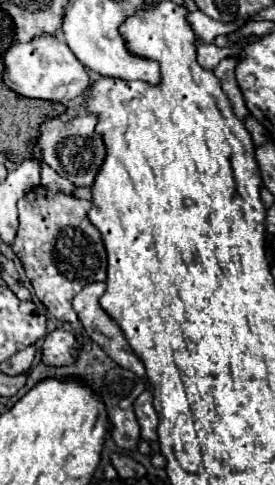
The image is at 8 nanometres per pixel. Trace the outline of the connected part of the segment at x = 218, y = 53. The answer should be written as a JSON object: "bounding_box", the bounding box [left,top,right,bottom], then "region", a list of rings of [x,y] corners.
{"bounding_box":[196,37,242,71],"region":[[[196,37],[196,55],[198,55],[196,61],[198,61],[204,69],[212,71],[224,57],[230,55],[239,57],[242,55],[242,47],[236,45],[236,47],[224,47],[224,49],[220,49],[220,47],[216,47],[214,43],[204,43],[200,37]]]}

